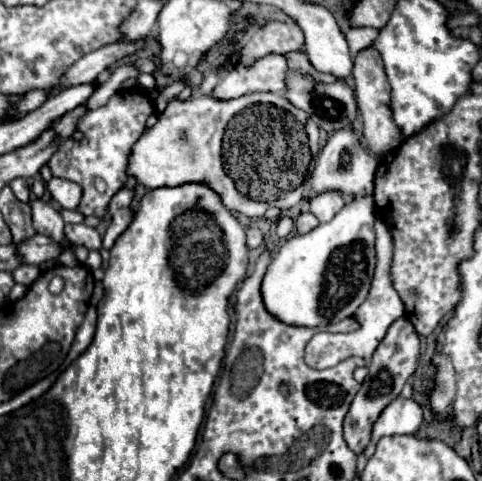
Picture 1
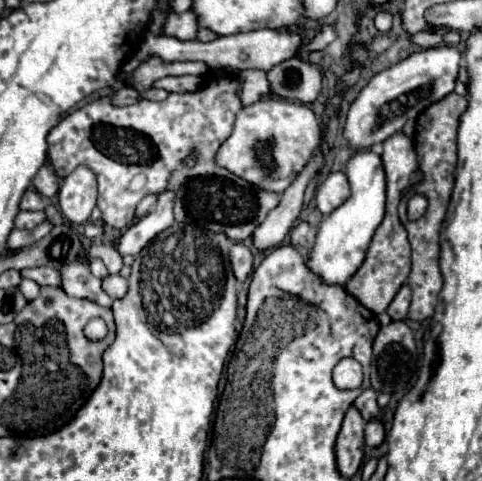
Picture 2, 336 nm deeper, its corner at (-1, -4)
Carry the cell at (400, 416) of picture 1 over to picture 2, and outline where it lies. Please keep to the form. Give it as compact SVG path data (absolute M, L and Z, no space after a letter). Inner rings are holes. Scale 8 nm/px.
M367 422L365 424L365 446L379 446L385 438L385 428L381 422Z

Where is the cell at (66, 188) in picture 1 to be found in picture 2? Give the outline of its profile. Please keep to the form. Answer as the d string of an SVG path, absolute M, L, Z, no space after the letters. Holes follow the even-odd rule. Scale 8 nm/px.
M77 166L59 190L59 206L63 216L73 224L85 224L97 206L97 178L87 166Z

